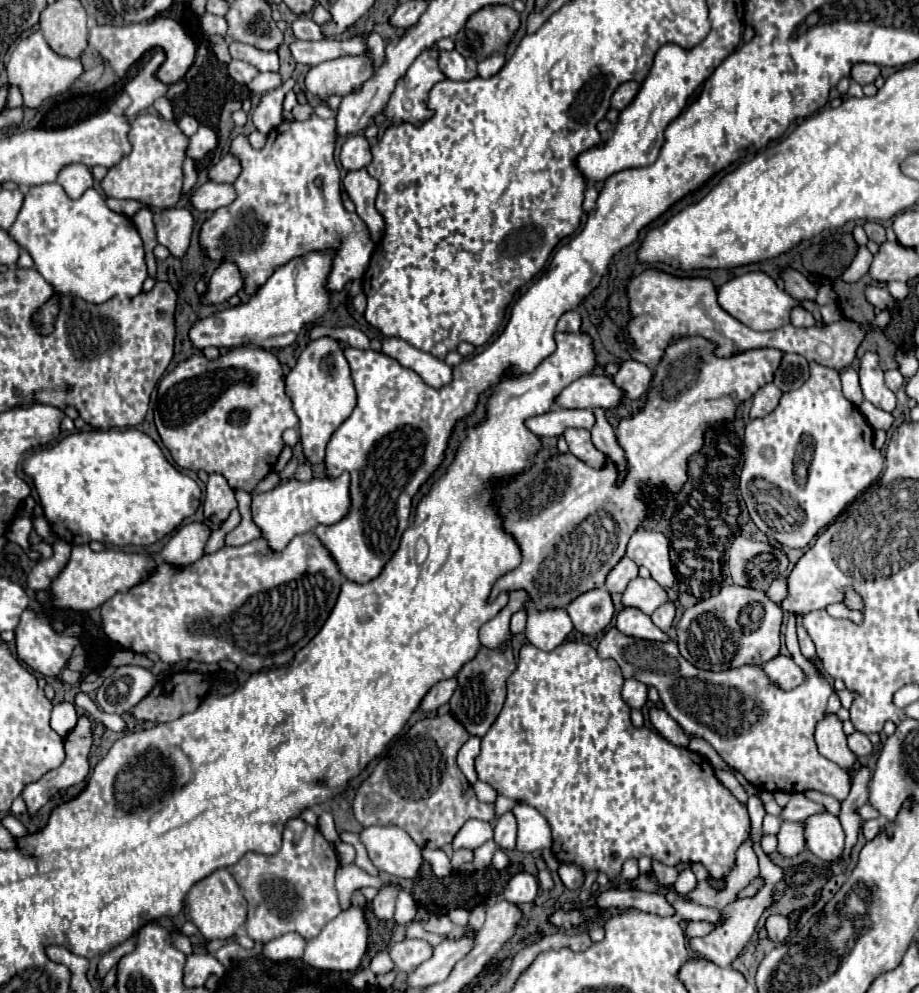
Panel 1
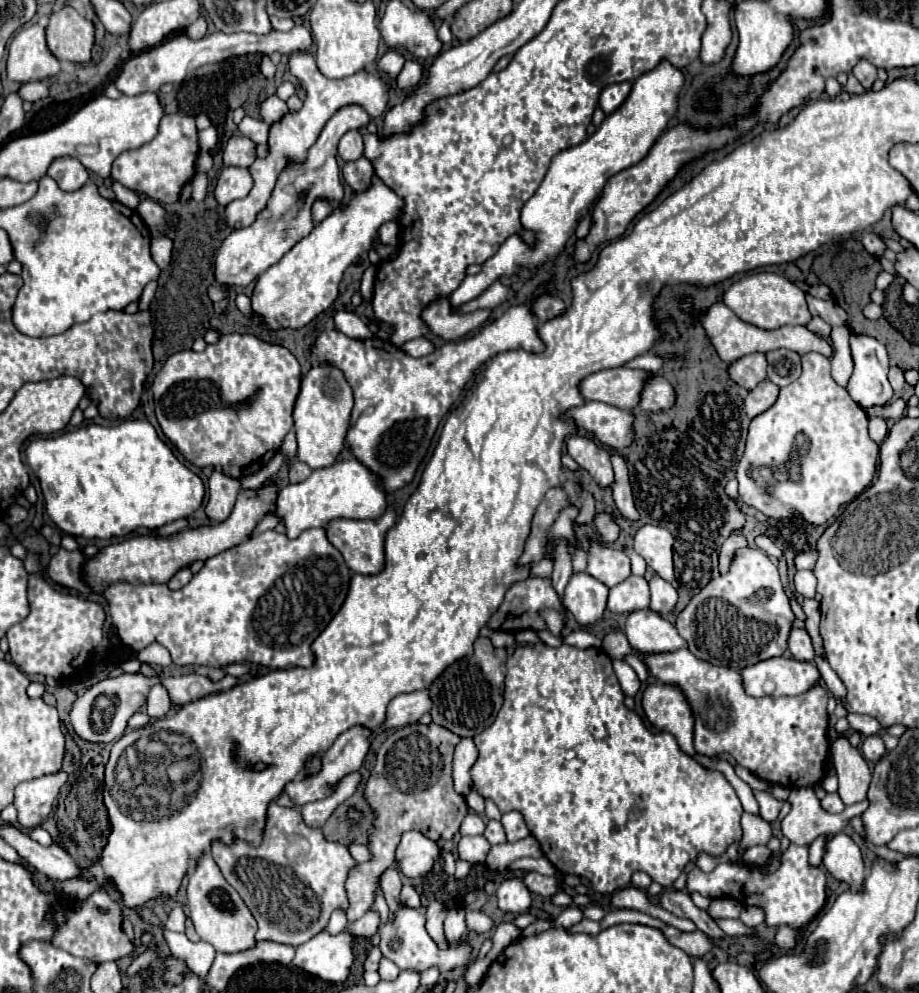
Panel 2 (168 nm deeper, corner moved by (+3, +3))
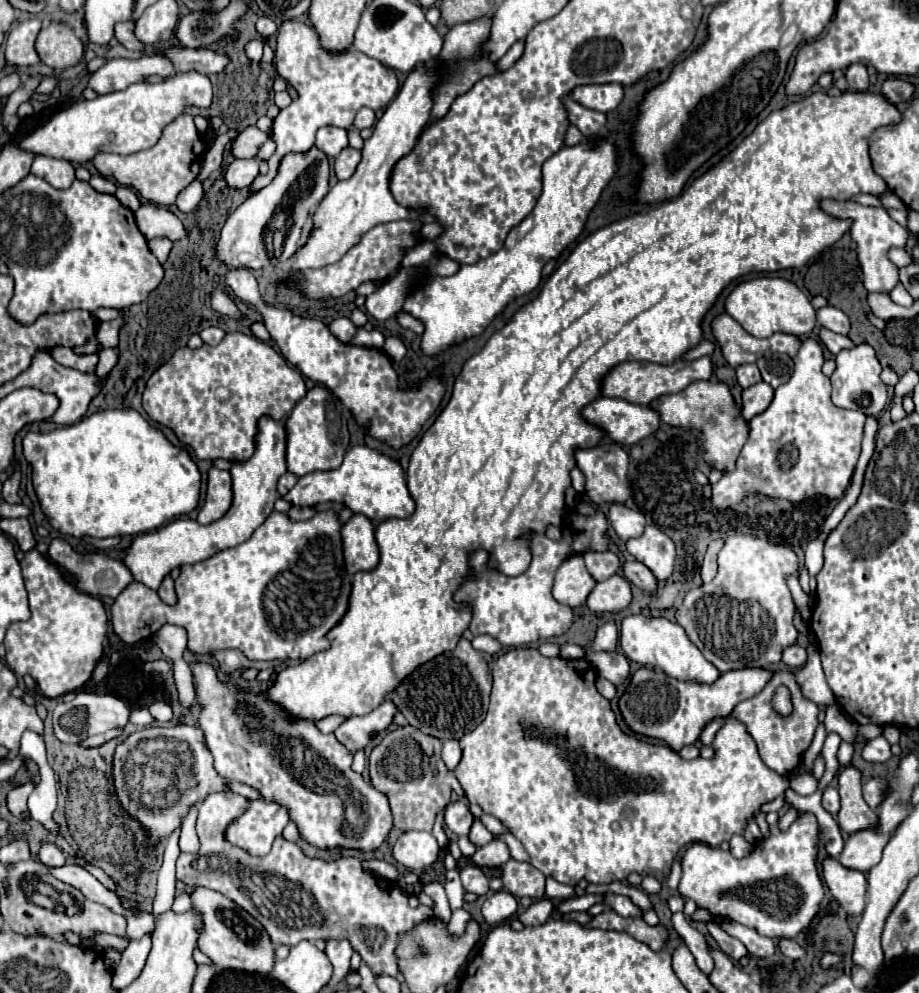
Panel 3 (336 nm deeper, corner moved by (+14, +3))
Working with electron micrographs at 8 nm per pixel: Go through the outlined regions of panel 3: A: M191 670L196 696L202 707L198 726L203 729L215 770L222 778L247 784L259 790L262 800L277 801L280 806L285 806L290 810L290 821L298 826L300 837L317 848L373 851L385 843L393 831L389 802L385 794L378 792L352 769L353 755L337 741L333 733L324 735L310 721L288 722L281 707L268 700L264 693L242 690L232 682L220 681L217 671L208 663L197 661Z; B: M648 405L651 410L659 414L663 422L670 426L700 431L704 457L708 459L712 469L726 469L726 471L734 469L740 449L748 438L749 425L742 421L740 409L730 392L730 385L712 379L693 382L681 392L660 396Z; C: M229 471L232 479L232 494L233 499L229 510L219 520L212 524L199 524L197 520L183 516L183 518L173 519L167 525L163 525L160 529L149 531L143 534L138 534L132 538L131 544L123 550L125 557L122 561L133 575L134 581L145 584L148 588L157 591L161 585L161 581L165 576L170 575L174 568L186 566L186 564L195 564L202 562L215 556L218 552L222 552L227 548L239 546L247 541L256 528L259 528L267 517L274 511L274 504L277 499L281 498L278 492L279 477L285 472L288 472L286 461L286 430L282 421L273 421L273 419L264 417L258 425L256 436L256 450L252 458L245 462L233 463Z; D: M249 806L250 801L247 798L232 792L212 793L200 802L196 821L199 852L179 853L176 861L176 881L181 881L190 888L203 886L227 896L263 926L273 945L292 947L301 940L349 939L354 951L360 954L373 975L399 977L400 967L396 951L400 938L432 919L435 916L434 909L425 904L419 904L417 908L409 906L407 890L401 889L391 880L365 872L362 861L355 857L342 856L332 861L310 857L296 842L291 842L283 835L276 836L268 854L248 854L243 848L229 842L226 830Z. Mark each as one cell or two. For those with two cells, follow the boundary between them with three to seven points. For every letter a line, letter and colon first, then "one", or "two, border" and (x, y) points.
A: one
B: one
C: one
D: one

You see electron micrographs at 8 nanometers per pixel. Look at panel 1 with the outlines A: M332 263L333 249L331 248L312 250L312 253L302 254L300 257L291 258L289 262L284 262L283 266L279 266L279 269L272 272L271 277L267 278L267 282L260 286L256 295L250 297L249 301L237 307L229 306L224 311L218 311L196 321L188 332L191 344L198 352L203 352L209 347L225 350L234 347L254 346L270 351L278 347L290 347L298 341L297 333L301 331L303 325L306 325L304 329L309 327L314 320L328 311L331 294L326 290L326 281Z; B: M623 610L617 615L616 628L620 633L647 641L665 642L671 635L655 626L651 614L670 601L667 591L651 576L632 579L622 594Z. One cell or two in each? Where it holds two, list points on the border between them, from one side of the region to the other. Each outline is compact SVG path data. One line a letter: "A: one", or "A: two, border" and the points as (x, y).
A: one
B: two, border (624, 607), (635, 606), (649, 616)

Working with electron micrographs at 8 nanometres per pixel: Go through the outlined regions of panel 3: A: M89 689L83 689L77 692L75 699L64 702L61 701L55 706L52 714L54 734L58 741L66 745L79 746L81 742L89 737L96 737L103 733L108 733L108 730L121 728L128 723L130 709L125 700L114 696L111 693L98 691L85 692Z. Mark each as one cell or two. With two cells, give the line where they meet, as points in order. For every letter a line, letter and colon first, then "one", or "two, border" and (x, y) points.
A: one

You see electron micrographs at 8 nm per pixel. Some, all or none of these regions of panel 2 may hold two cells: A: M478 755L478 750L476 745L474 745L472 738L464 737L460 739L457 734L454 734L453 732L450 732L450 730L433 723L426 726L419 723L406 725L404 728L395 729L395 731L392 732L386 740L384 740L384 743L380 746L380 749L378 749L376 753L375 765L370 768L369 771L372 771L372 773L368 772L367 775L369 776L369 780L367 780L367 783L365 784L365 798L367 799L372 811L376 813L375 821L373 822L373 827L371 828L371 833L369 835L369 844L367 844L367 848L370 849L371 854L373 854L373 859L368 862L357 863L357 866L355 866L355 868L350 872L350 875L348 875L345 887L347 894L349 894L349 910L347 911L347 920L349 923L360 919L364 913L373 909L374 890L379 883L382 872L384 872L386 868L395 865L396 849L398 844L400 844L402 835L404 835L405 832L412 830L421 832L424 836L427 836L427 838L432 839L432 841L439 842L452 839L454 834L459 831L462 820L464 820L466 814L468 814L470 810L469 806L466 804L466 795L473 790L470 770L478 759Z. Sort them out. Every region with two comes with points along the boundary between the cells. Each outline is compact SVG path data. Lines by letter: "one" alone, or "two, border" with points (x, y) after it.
A: two, border (461, 739), (453, 750), (451, 778), (453, 789), (465, 797)

